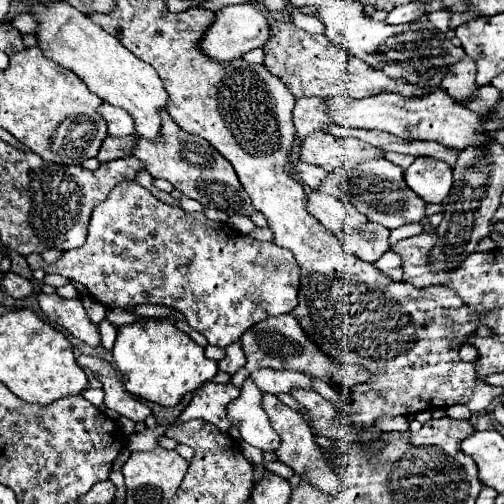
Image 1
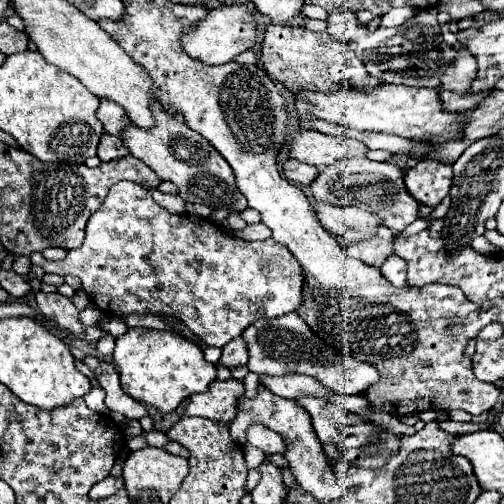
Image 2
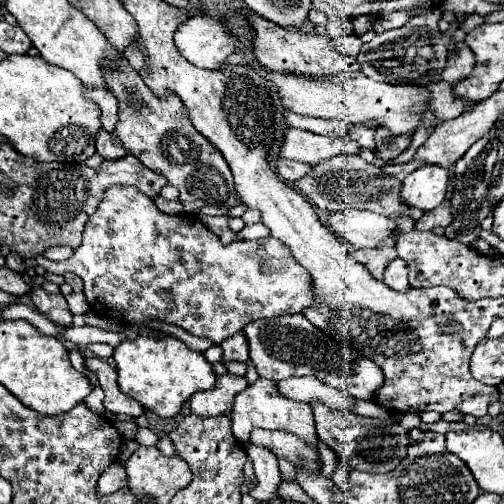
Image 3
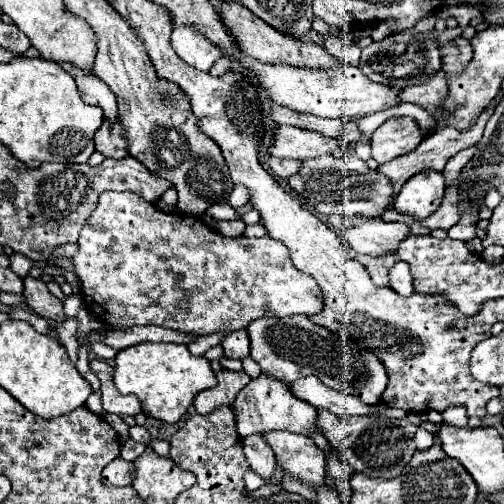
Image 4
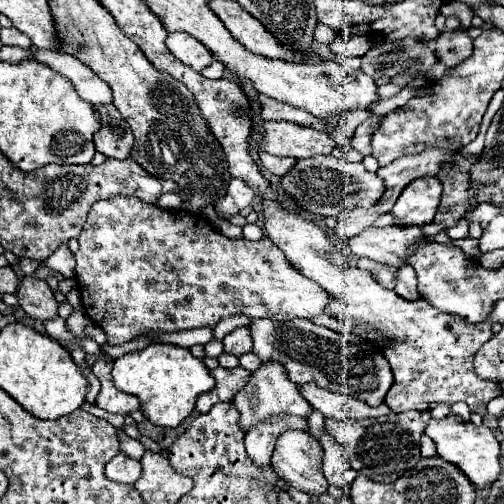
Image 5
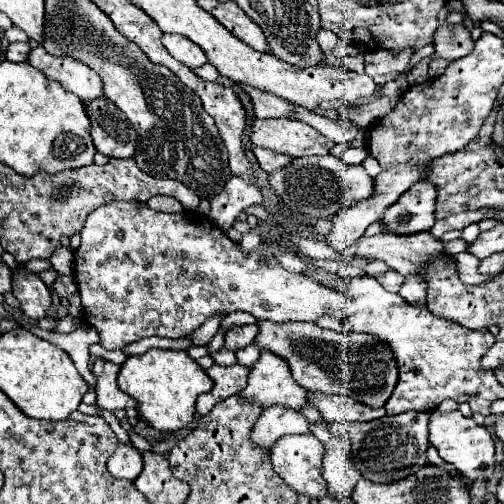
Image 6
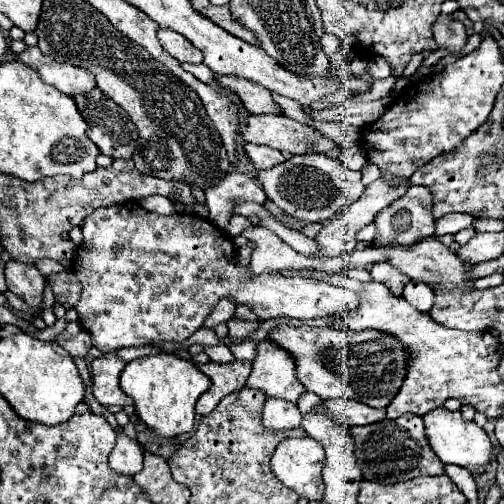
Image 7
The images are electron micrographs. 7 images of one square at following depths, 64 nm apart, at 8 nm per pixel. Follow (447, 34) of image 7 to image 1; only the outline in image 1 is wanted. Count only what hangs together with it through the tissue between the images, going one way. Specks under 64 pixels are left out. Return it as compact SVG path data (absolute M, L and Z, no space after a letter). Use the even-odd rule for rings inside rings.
M464 56L458 64L450 66L448 74L440 82L440 88L448 92L454 100L466 100L476 92L476 64L470 56Z

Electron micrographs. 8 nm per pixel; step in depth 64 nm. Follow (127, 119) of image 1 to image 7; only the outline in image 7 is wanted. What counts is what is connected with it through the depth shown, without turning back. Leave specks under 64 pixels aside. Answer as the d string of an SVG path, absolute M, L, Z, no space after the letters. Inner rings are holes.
M26 46L26 50L16 56L16 60L36 70L46 84L52 84L64 94L80 94L96 86L94 76L90 76L90 72L84 72L82 68L76 68L72 64L60 64L50 56L44 56L38 46Z

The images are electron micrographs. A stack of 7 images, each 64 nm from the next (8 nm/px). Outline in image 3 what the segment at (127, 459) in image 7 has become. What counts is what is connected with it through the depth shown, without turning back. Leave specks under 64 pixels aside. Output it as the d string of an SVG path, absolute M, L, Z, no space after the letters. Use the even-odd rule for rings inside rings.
M118 460L114 464L110 464L98 480L98 492L100 494L112 494L112 492L126 488L126 486L128 486L128 476L124 470L124 464Z

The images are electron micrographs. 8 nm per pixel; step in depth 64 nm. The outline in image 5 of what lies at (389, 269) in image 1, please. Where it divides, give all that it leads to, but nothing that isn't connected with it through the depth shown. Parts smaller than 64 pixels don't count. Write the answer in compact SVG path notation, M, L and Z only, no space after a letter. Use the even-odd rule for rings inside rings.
M404 266L398 268L396 274L396 292L404 298L404 300L420 300L420 292L418 292L418 280L416 280L416 272L412 266Z

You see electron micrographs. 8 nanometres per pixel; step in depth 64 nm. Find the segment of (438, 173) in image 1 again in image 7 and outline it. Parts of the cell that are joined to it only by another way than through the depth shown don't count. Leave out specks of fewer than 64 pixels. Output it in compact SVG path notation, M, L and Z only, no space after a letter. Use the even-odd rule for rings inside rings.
M410 186L402 198L386 206L374 220L376 224L376 236L374 242L378 246L412 246L424 238L434 236L434 216L432 216L432 200L430 200L430 190L420 188L420 186Z

